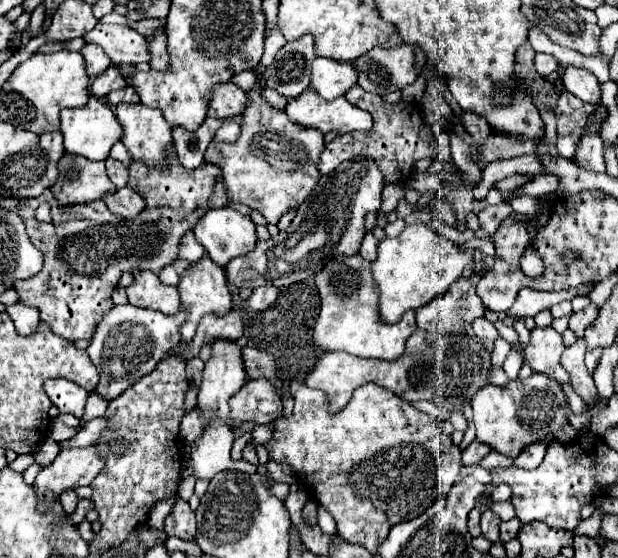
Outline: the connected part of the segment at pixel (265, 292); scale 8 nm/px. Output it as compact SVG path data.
M258 287L254 289L252 297L244 303L244 309L246 311L262 311L262 309L268 309L276 303L278 299L278 289L276 287Z

